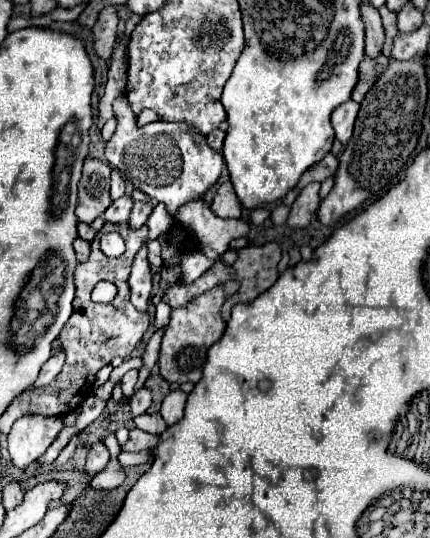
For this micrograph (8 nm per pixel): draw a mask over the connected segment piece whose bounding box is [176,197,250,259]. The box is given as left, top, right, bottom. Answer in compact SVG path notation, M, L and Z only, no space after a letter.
M202 197L180 205L176 219L198 237L200 253L210 259L218 259L230 247L230 241L240 239L250 231L248 221L216 217Z

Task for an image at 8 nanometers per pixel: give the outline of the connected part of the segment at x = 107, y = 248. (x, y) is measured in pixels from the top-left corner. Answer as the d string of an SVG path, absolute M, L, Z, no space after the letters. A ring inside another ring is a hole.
M116 233L104 234L100 239L102 251L110 257L119 257L122 254L122 238Z

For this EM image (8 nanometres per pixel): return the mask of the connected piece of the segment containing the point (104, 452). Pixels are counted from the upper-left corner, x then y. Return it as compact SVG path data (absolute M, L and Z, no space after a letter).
M98 441L98 443L94 443L94 445L90 447L88 459L86 459L86 467L84 467L84 469L86 469L88 473L96 475L96 473L100 473L100 471L108 465L108 461L110 461L108 449L104 447L102 441Z

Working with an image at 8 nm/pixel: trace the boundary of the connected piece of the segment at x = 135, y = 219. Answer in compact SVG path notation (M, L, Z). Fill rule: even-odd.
M146 199L146 201L134 201L132 215L130 215L130 221L128 221L128 223L130 223L134 229L142 227L142 225L148 221L148 217L150 217L150 213L152 213L154 207L156 207L156 203L154 203L152 199Z

